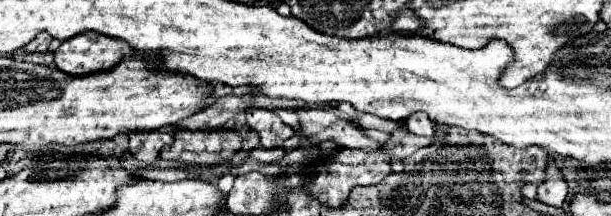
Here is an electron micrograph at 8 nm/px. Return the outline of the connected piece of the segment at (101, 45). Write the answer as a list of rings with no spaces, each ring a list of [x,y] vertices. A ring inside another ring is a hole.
[[[83,32],[61,42],[55,52],[55,66],[67,74],[89,74],[113,68],[117,60],[133,56],[135,50],[125,40],[115,40],[99,32]]]

